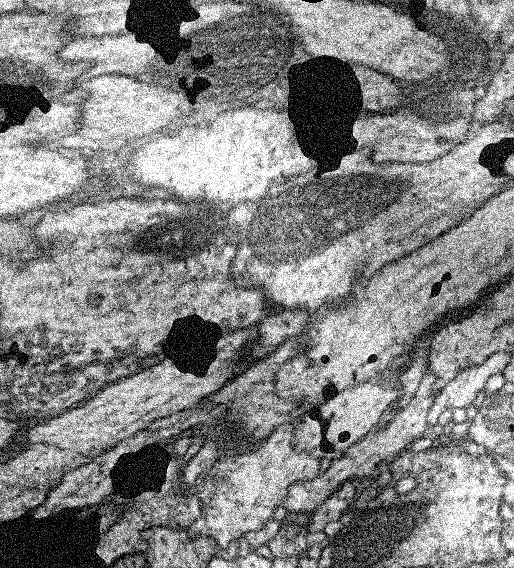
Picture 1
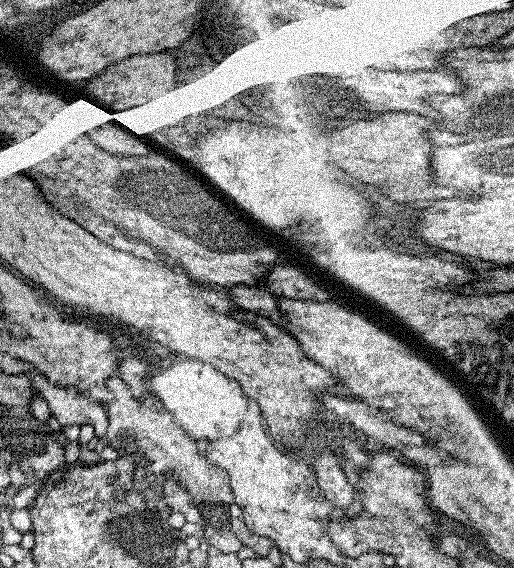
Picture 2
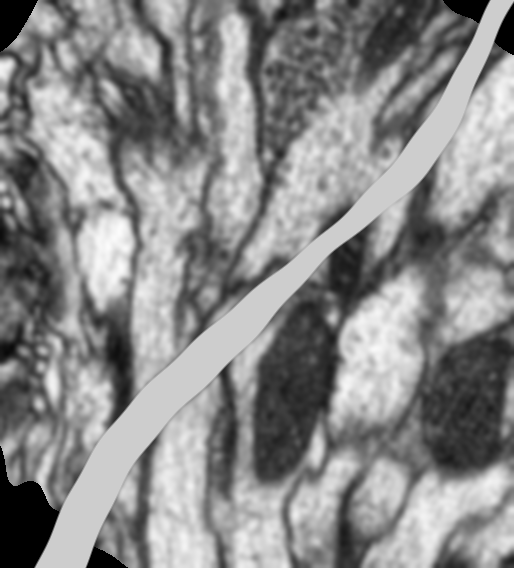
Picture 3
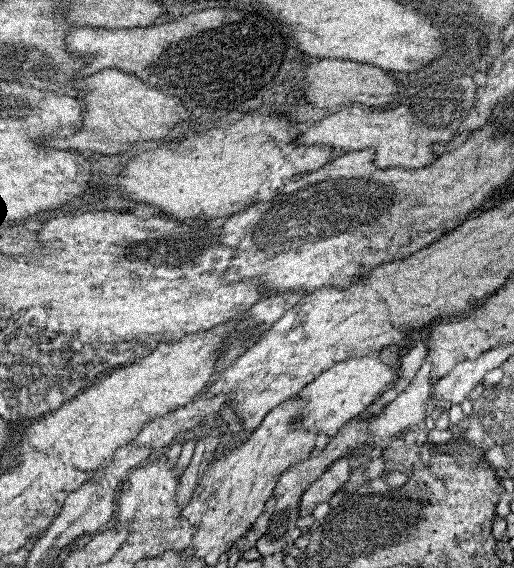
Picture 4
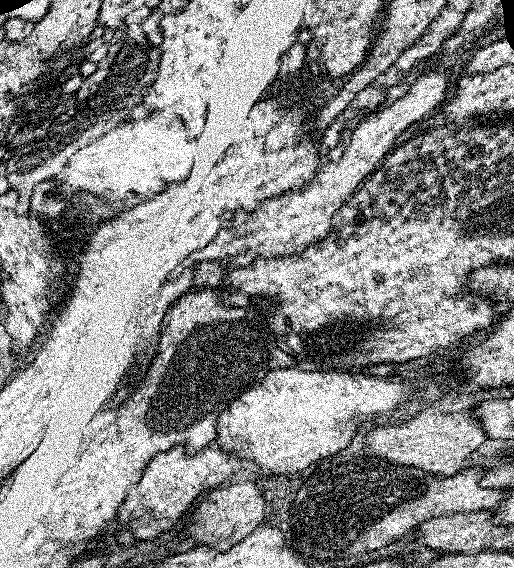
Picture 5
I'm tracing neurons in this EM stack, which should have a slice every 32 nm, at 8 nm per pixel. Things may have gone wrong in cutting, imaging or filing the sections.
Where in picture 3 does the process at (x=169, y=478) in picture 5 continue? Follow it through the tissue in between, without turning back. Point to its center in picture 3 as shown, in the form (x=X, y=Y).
(x=313, y=516)

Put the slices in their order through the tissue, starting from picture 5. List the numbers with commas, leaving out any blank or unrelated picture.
5, 3, 2, 1, 4

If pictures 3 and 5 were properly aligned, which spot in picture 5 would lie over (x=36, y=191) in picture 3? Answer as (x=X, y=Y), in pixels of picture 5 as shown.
(x=126, y=75)

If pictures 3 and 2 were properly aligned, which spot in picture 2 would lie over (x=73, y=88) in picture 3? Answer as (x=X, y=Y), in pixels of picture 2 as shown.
(x=321, y=523)

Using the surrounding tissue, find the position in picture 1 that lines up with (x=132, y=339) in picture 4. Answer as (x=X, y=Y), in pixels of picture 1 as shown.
(x=137, y=351)

